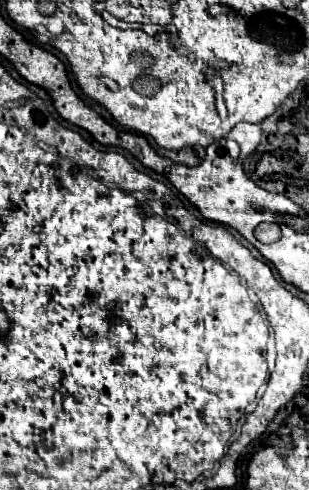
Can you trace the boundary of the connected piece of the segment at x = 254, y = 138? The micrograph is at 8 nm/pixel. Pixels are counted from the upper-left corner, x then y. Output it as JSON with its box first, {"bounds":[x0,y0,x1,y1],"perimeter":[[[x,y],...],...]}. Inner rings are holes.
{"bounds":[226,123,262,155],"perimeter":[[[238,123],[238,125],[228,133],[226,141],[228,141],[228,139],[238,139],[238,145],[240,145],[240,149],[242,149],[240,155],[248,155],[248,153],[252,153],[252,151],[258,147],[258,143],[260,143],[260,133],[262,133],[260,125]]]}

